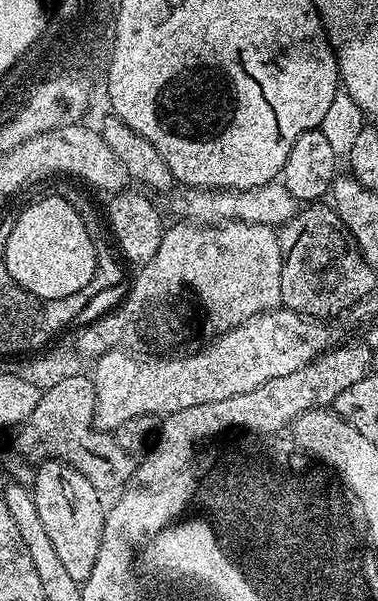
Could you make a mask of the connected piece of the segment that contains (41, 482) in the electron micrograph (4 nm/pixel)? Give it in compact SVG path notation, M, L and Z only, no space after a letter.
M44 461L36 471L36 484L31 484L30 490L34 497L34 505L38 505L38 518L62 565L74 577L74 581L84 584L94 569L94 560L98 557L98 545L102 545L102 525L106 503L103 503L102 492L78 469L65 463Z

